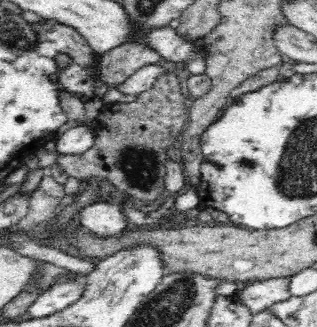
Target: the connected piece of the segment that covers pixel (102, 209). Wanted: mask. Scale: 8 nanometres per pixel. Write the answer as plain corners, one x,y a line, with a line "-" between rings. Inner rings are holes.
95,201
85,208
80,209
78,213
80,224
89,232
94,232
99,236
115,236
125,232
125,215
119,210
119,205
108,201

